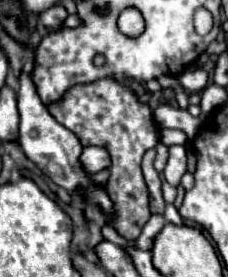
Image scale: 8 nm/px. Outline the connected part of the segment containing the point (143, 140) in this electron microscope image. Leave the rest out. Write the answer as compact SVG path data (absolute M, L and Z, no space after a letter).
M105 78L93 84L71 88L59 104L51 104L49 112L69 128L83 146L103 146L111 154L111 178L107 180L107 190L115 202L117 220L113 228L129 240L135 240L143 224L151 218L149 212L149 192L141 174L141 158L145 150L155 148L159 142L159 130L147 104L139 104L137 96L123 84Z

